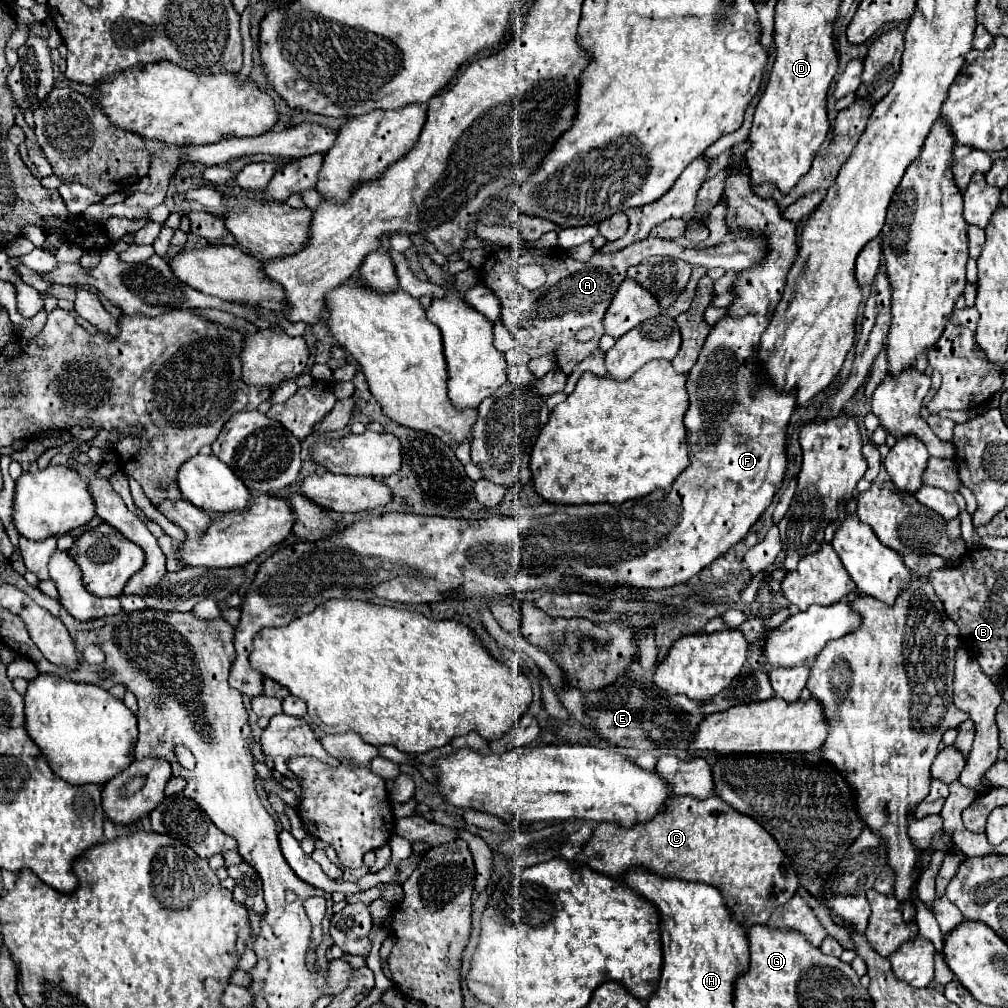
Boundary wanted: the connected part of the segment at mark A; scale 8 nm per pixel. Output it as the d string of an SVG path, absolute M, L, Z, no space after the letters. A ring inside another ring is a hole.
M648 236L640 242L634 242L618 252L612 254L600 254L596 252L588 262L578 262L574 258L570 258L562 248L524 248L514 252L516 256L516 264L518 262L536 262L540 266L544 266L548 280L542 288L538 290L526 290L518 284L518 280L512 274L512 266L508 262L502 260L502 254L508 252L500 252L500 254L492 254L486 264L480 268L480 280L486 288L490 288L502 306L502 316L500 322L512 332L514 340L518 340L522 344L522 350L530 356L530 358L538 358L544 356L552 350L556 350L556 358L558 358L558 366L564 374L570 374L572 368L576 364L580 364L584 358L588 358L594 348L598 346L598 338L602 336L602 318L604 312L608 308L608 304L612 302L614 292L618 290L620 282L626 278L626 270L630 266L636 266L638 262L642 262L644 258L650 256L672 256L672 258L680 258L684 262L690 262L692 266L704 266L704 268L724 268L724 270L744 270L746 266L758 262L758 258L764 254L766 246L762 240L732 240L732 242L724 242L712 248L686 248L680 246L672 240L662 240L662 238L654 238ZM580 328L594 328L596 336L590 342L578 342L574 336Z

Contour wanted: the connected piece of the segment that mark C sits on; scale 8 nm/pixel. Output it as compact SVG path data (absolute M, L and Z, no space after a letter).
M672 796L654 818L624 828L602 822L590 842L576 858L582 864L620 878L628 866L644 866L660 876L676 876L716 886L734 920L744 928L766 924L770 914L786 904L798 888L796 872L782 854L776 840L746 814L740 814L720 796L698 800L694 796Z

